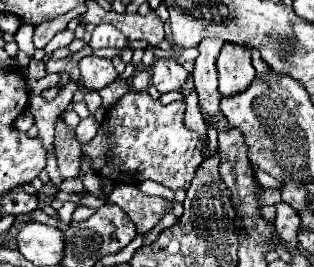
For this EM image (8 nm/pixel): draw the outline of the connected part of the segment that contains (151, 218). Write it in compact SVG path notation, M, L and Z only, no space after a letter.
M115 184L115 190L106 199L93 195L79 198L62 190L54 195L54 199L61 202L73 201L80 206L93 209L98 209L104 204L117 204L119 208L123 208L129 214L129 218L137 226L139 234L151 230L167 212L179 216L179 202L147 196L135 184Z

